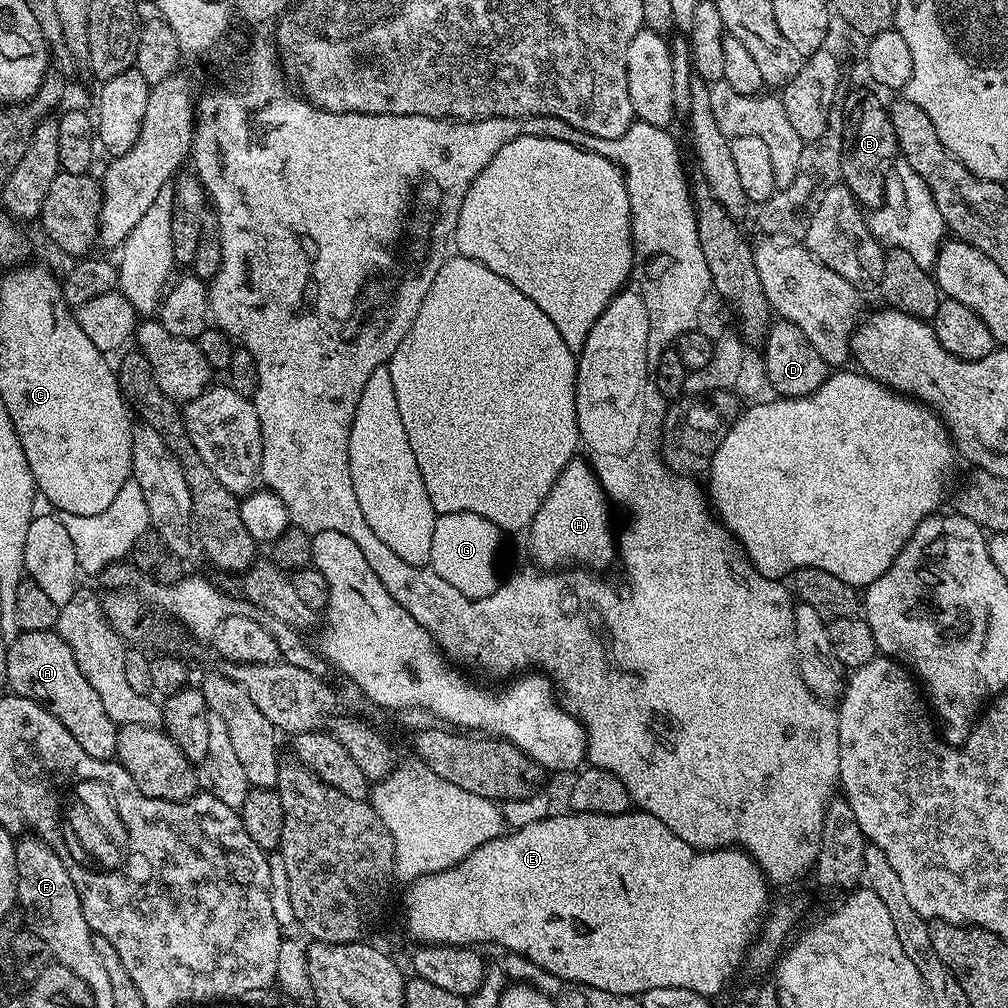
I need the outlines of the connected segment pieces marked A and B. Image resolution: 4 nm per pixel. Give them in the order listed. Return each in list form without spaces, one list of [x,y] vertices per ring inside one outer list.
[[[34,630],[21,632],[6,648],[6,684],[13,693],[29,696],[37,700],[47,712],[54,714],[66,730],[90,754],[90,758],[111,760],[116,754],[116,734],[118,726],[106,714],[102,701],[94,686],[86,682],[86,674],[78,670],[78,662],[74,658],[74,650],[66,646],[66,642],[56,631]]]
[[[860,96],[853,104],[852,102],[853,100],[847,105],[844,118],[840,180],[848,187],[861,209],[876,210],[886,199],[890,173],[894,168],[892,159],[897,159],[898,156],[896,135],[889,109],[878,97]]]

